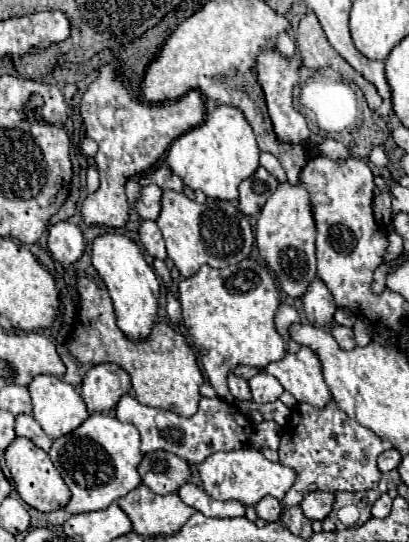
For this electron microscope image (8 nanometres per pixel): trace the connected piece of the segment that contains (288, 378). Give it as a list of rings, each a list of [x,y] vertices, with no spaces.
[[[301,348],[297,354],[285,354],[283,360],[271,362],[265,368],[275,376],[281,386],[295,396],[297,402],[307,402],[313,408],[323,408],[333,400],[325,380],[317,354],[311,348]]]

